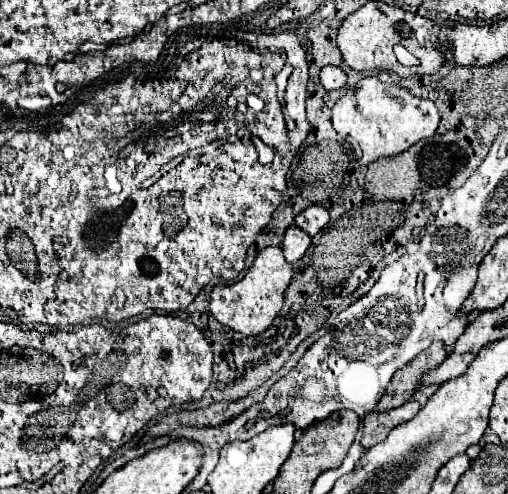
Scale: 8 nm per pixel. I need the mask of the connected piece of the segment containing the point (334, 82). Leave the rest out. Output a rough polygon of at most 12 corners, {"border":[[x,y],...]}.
{"border":[[338,66],[320,70],[320,84],[338,90],[346,84],[346,74]]}

